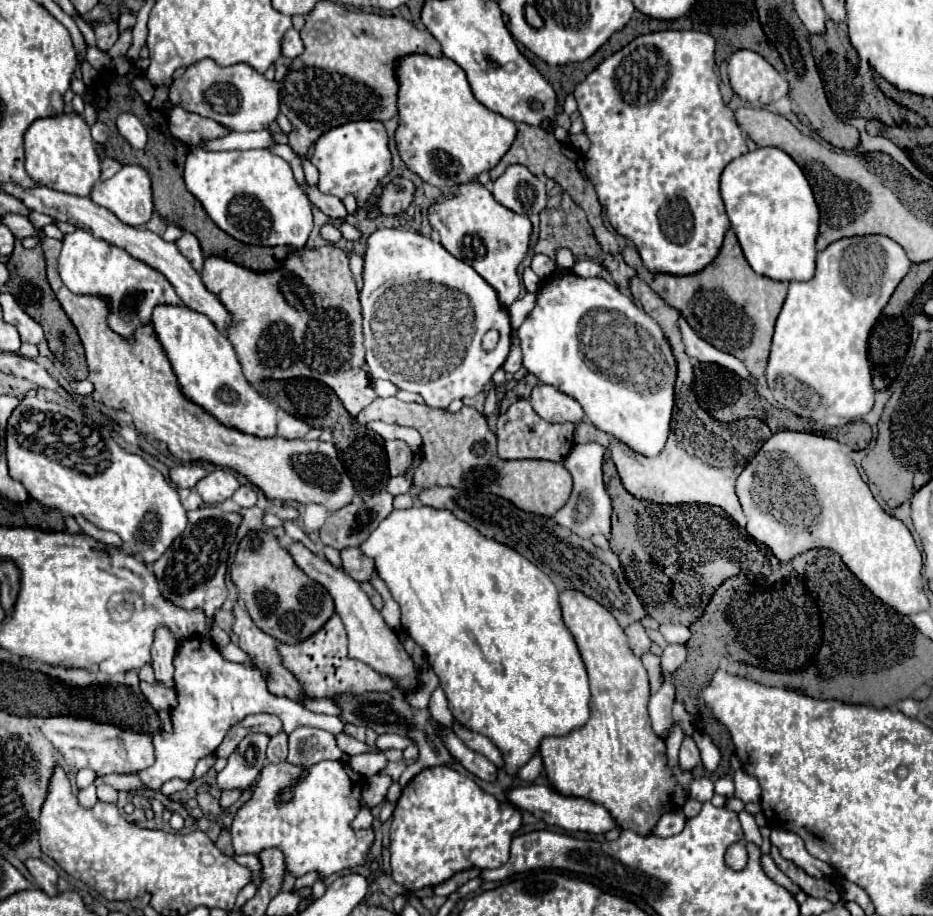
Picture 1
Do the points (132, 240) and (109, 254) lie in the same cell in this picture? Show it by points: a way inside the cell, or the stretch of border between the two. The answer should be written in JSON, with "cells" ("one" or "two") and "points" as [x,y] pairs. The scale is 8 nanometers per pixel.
{"cells":"two","points":[[80,228],[85,229],[94,237],[99,237],[112,245],[116,245],[116,247],[125,249],[132,257],[144,261],[144,263],[158,271]]}

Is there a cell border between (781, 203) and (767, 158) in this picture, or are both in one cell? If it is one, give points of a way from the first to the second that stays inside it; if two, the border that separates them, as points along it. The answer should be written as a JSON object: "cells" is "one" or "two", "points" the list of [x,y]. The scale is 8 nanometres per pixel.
{"cells":"one","points":[[765,182]]}

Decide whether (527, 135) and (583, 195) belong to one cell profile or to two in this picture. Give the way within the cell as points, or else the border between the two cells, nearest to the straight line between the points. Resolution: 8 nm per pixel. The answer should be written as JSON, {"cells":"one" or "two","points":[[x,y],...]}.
{"cells":"one","points":[[564,160]]}

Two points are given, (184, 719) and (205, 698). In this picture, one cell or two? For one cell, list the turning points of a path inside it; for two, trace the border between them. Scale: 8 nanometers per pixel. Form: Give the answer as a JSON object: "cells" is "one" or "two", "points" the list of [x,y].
{"cells":"one","points":[[200,715]]}

